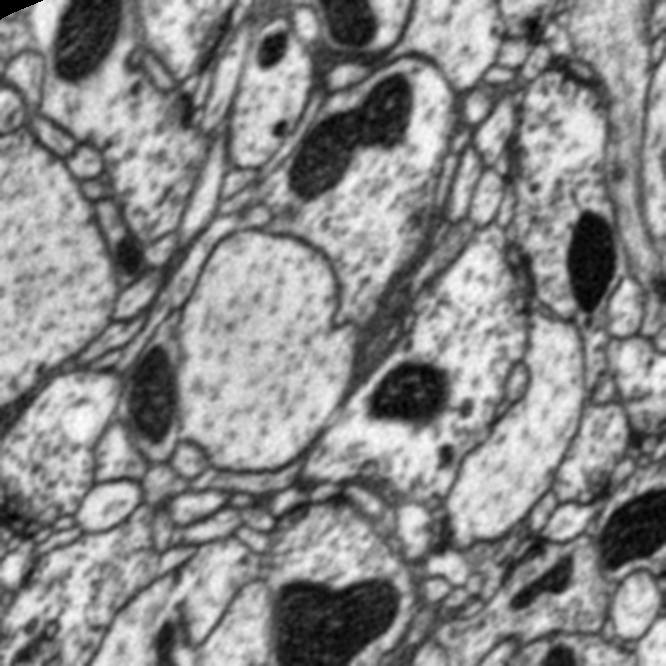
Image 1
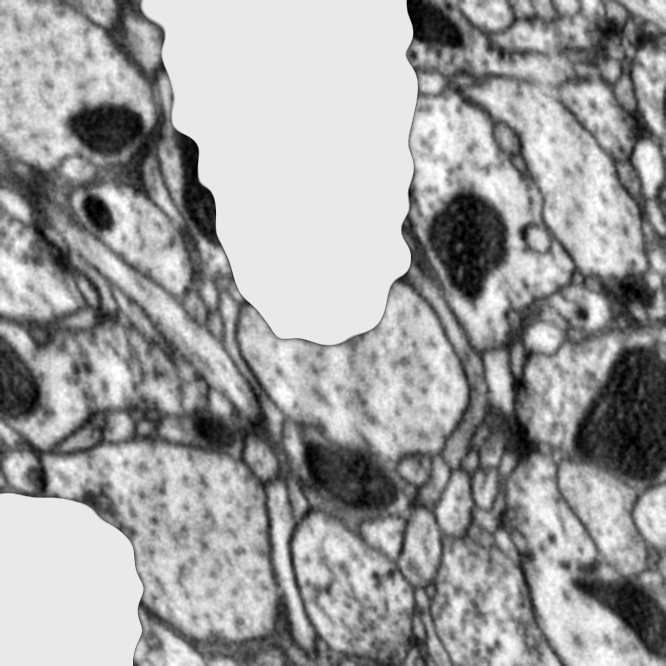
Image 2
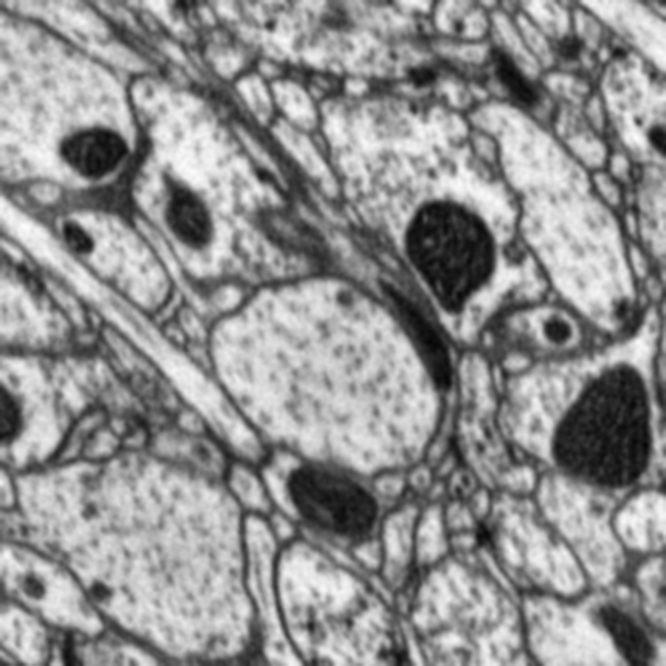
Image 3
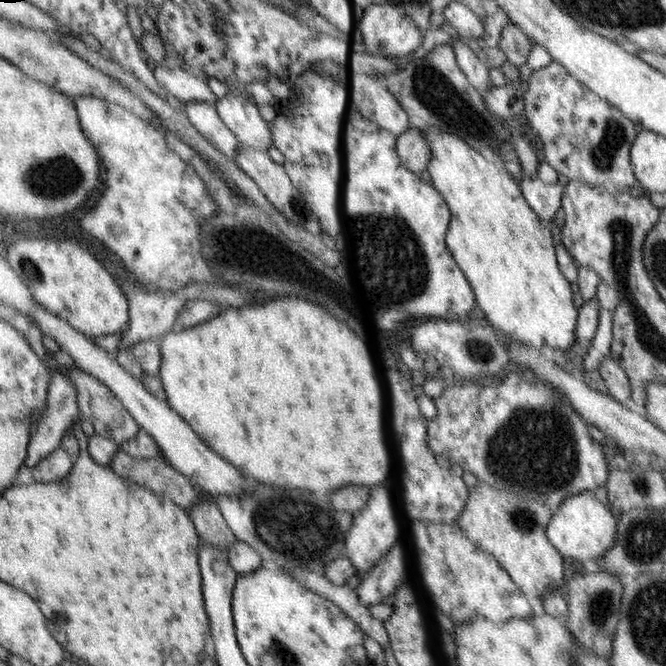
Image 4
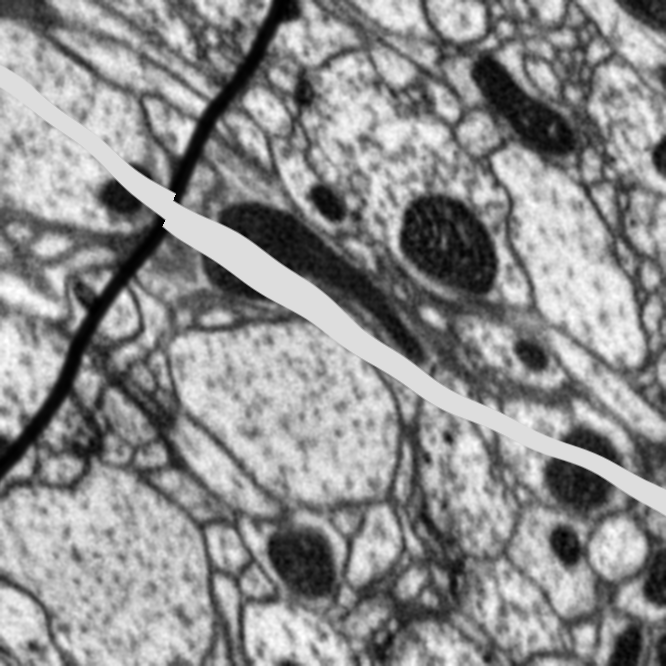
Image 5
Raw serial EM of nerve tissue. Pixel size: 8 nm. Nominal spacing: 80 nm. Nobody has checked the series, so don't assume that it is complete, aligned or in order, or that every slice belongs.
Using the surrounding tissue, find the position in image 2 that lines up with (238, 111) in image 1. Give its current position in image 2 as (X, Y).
(136, 270)

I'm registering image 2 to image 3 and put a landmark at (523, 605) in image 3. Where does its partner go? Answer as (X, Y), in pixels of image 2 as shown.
(541, 589)

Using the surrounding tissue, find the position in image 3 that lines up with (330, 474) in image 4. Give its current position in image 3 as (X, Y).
(365, 456)

